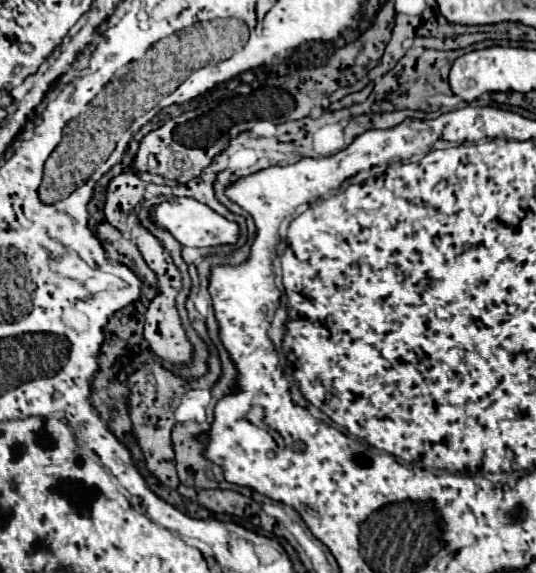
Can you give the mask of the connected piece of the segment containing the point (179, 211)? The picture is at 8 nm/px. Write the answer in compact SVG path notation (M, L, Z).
M170 198L166 202L156 204L150 210L152 224L168 230L182 246L218 246L218 244L234 244L238 238L238 224L228 222L218 216L206 204L200 204L192 198Z

